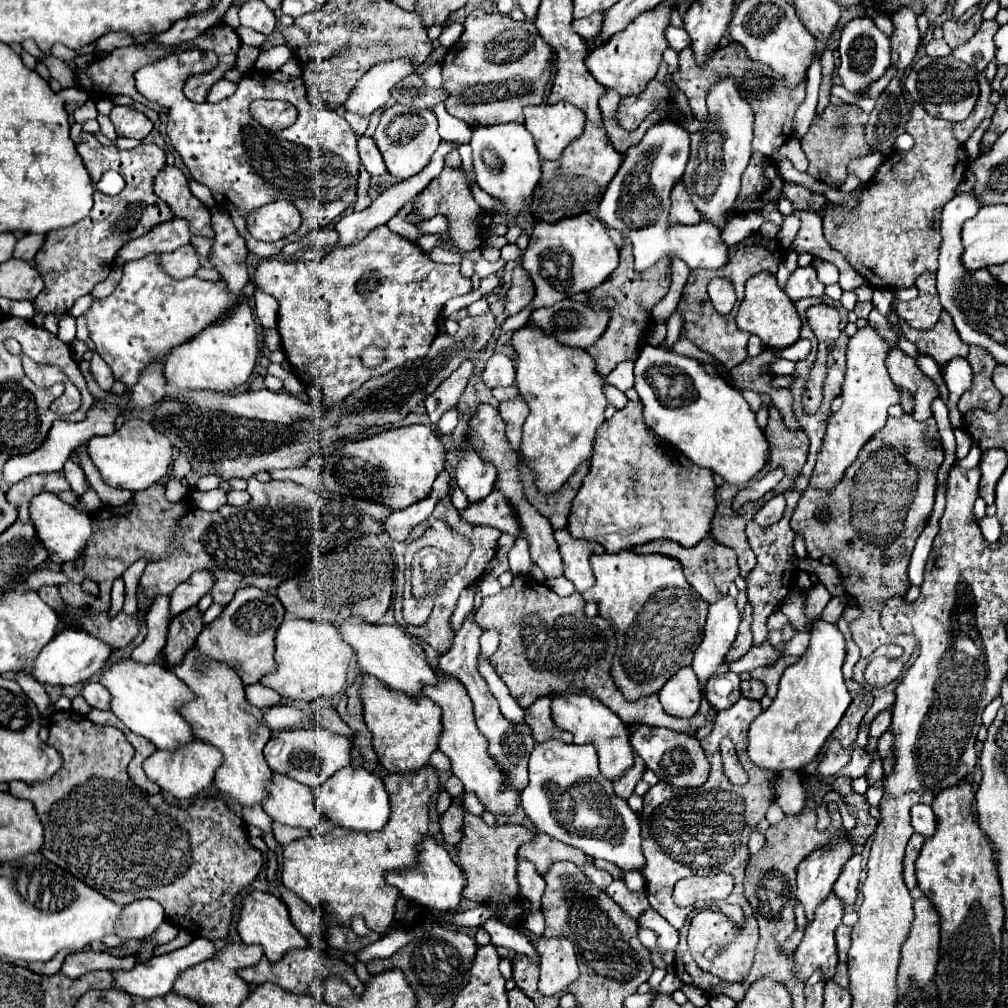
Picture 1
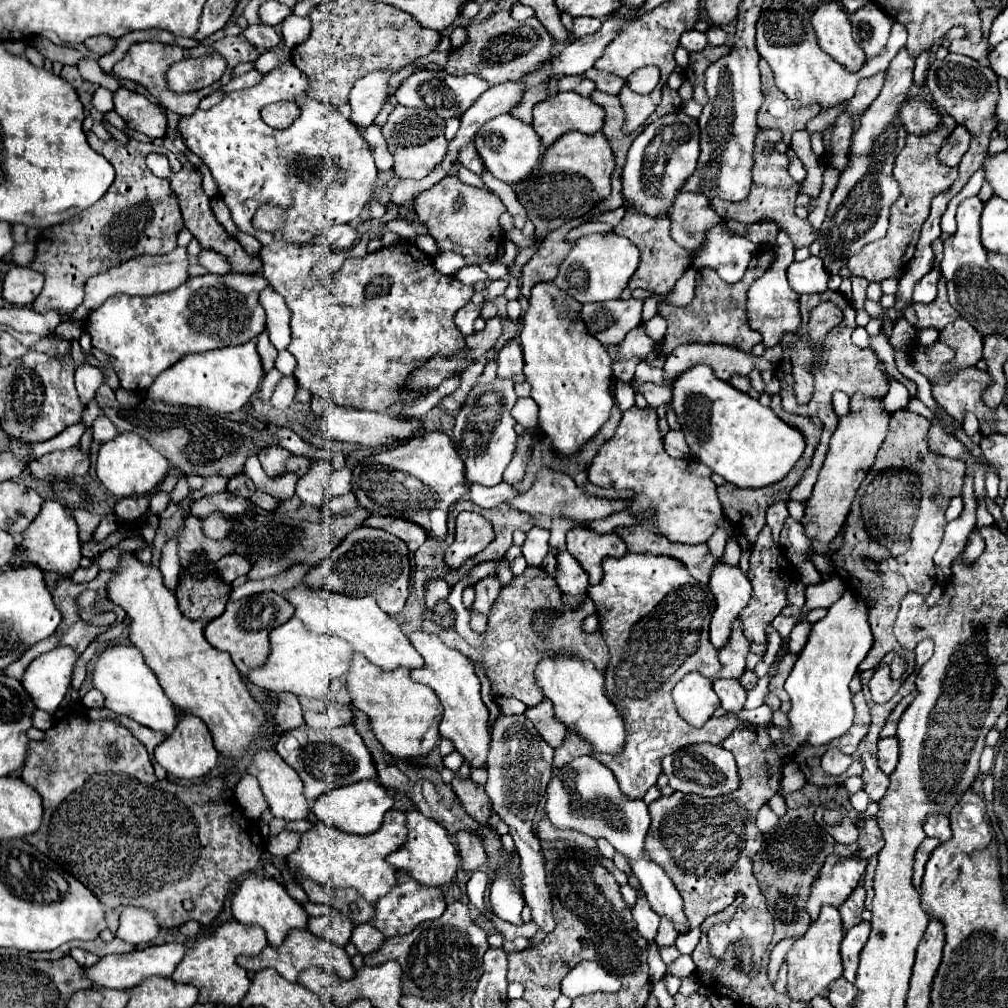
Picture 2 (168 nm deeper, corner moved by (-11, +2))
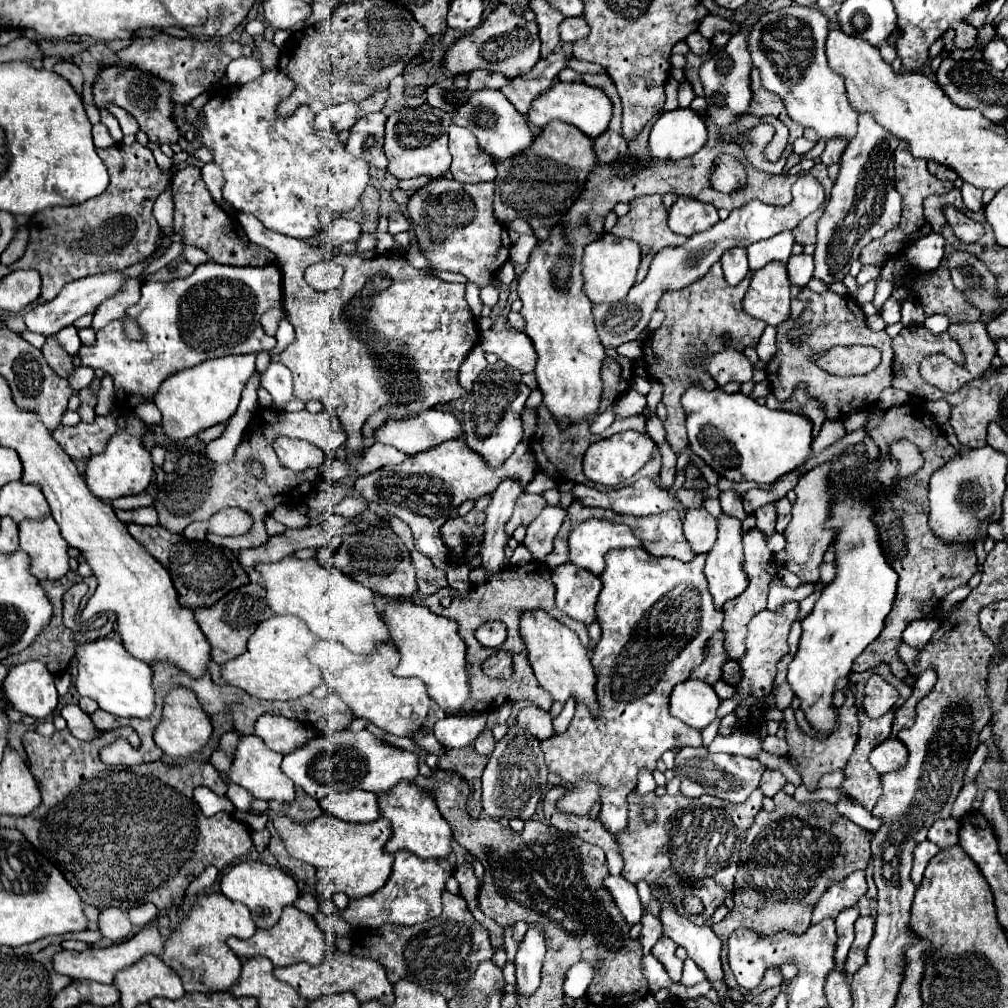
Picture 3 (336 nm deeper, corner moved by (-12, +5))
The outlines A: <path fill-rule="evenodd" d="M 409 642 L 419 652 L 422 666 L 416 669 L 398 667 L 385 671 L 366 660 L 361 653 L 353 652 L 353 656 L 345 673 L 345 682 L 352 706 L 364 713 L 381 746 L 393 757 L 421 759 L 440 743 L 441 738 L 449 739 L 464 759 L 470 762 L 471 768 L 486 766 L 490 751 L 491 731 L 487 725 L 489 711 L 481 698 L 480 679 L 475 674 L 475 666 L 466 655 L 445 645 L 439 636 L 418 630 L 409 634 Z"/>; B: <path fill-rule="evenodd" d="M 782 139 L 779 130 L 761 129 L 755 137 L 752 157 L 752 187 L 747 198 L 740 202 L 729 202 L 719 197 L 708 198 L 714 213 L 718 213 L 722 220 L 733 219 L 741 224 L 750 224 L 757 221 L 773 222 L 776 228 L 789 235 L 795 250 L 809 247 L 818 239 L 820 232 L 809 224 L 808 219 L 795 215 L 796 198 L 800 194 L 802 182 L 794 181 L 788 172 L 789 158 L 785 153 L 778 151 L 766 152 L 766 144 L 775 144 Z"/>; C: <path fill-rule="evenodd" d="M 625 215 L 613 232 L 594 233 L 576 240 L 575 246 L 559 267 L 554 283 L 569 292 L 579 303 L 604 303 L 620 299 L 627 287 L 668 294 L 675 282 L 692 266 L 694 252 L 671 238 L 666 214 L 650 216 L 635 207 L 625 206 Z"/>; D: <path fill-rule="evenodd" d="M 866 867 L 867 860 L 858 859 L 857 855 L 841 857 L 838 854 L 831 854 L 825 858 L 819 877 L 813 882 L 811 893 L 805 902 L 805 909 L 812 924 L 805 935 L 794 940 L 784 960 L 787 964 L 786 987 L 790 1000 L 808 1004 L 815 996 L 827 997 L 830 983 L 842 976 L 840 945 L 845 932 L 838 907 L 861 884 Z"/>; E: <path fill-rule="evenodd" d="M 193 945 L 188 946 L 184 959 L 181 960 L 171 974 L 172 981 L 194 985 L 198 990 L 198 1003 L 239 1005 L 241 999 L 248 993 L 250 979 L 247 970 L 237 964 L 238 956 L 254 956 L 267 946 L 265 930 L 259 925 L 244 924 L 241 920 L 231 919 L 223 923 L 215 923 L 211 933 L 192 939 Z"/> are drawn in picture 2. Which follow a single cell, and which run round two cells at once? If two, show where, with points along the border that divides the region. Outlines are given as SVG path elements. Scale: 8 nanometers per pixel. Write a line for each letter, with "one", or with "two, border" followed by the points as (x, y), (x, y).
A: two, border (410, 670), (409, 677), (427, 685), (441, 705), (438, 733), (442, 737)
B: one
C: two, border (613, 231), (628, 238), (639, 249), (639, 262), (628, 280), (628, 286)
D: two, border (837, 908), (826, 904), (812, 922)
E: one

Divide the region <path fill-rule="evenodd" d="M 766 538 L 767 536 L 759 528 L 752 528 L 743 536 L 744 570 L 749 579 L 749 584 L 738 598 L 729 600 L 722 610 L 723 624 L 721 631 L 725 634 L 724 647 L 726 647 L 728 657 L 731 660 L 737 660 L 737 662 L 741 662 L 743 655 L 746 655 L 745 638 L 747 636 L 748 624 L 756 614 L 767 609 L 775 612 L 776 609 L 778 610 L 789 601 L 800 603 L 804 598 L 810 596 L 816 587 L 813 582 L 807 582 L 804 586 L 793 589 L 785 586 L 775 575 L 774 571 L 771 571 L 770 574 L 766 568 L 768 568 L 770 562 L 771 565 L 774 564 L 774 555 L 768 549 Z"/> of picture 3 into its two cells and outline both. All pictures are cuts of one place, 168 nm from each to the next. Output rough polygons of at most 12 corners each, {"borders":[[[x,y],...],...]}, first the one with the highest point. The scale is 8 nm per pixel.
{"borders":[[[759,528],[743,536],[746,590],[723,607],[731,660],[746,655],[750,620],[767,610],[774,555]],[[777,577],[771,582],[766,608],[775,612],[789,601],[800,603],[816,586],[793,589]]]}

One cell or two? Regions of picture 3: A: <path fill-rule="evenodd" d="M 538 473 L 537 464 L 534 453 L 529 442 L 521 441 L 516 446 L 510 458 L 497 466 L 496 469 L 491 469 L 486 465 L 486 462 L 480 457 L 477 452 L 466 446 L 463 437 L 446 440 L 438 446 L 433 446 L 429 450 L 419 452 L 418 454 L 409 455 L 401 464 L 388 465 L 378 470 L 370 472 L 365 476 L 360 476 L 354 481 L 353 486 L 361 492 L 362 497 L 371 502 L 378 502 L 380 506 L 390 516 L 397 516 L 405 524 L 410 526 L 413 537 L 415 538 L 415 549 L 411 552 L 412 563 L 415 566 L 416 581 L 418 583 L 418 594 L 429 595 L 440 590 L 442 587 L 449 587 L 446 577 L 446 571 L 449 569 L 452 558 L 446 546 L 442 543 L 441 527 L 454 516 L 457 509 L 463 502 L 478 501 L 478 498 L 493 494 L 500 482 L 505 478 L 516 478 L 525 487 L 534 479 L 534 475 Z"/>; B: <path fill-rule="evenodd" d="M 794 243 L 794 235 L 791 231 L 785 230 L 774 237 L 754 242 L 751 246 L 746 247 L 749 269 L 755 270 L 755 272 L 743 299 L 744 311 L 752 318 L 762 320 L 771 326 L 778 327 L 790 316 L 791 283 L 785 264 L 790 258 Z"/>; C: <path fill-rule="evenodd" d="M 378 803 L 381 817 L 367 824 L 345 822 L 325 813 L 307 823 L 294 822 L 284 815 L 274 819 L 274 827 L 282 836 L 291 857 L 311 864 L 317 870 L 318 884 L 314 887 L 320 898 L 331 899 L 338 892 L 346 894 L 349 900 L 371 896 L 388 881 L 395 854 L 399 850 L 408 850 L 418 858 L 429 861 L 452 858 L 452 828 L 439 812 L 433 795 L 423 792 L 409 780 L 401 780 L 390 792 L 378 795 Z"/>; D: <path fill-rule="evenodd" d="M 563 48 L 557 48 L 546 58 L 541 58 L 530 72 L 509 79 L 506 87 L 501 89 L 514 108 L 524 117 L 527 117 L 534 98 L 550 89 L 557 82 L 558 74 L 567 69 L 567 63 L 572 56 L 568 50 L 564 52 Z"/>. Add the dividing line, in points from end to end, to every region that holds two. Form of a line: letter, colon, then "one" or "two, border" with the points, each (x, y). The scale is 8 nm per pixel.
A: two, border (416, 550), (423, 553), (439, 569), (445, 571)
B: two, border (784, 264), (777, 260), (769, 261), (755, 270)
C: two, border (381, 817), (385, 817), (391, 826), (390, 837), (385, 843), (384, 850), (394, 855)
D: one

